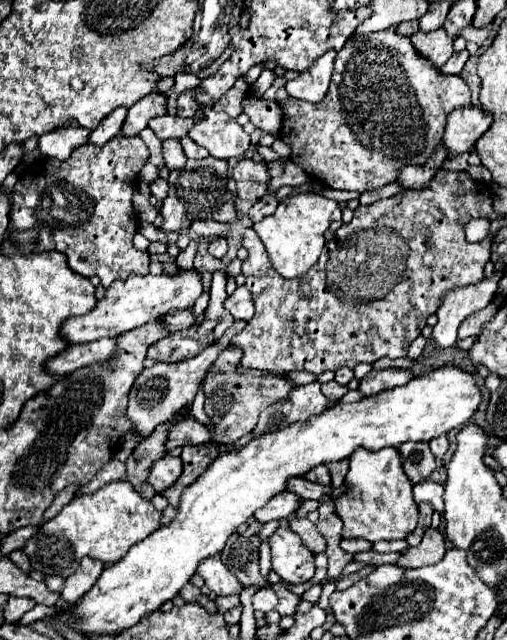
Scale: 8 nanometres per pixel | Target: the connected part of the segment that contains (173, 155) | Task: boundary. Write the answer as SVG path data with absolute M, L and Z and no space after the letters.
M178 139L162 141L162 157L164 157L164 163L170 171L178 169L178 167L182 167L182 163L186 163L186 155L184 155Z

